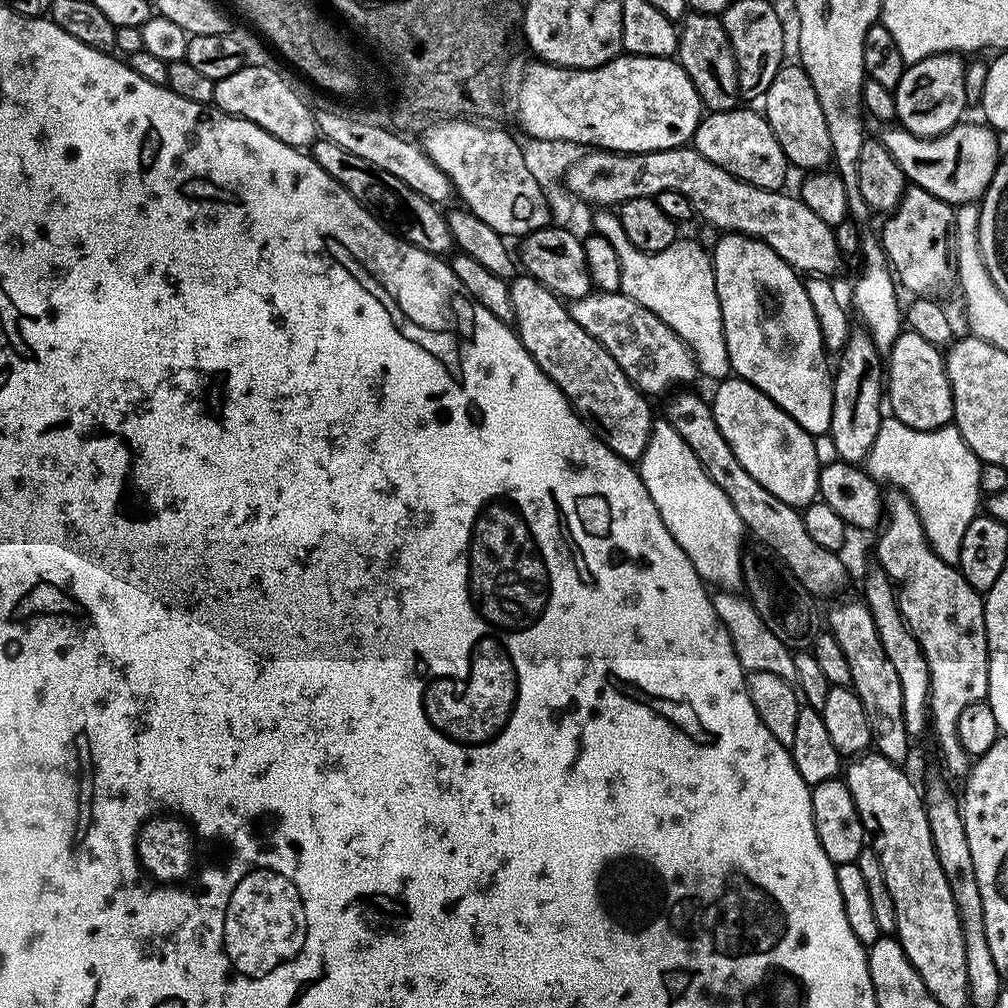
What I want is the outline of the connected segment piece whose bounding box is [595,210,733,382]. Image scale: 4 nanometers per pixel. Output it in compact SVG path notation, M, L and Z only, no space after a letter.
M600 210L595 213L595 231L604 236L614 246L622 262L622 286L625 296L634 298L646 310L658 314L666 326L686 342L686 346L695 356L701 377L709 376L712 382L727 380L733 375L730 354L726 346L724 319L718 302L716 275L712 269L712 257L709 249L695 244L692 240L677 239L661 252L643 252L638 250L626 238L622 230L619 215L612 210Z

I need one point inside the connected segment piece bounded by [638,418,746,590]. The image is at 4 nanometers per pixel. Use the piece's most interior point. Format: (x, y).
(703, 521)

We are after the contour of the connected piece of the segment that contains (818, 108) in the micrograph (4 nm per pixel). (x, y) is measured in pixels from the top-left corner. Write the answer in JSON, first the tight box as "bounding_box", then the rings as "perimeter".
{"bounding_box":[762,63,832,170],"perimeter":[[[785,63],[778,70],[774,82],[770,82],[770,90],[762,98],[762,115],[774,130],[774,138],[788,155],[789,161],[804,170],[820,170],[824,163],[832,160],[832,143],[830,130],[826,126],[826,114],[822,114],[822,106],[818,102],[818,94],[814,94],[814,86],[799,63]]]}

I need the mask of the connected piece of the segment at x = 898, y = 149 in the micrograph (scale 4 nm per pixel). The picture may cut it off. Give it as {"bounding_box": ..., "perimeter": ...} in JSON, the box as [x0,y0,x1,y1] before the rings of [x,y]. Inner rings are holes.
{"bounding_box":[882,122,1002,206],"perimeter":[[[961,122],[942,136],[916,136],[902,126],[888,126],[883,130],[882,143],[898,162],[905,177],[915,187],[942,198],[947,204],[959,206],[972,204],[983,197],[984,191],[996,173],[1002,149],[996,139],[997,133],[987,123],[967,124]]]}

